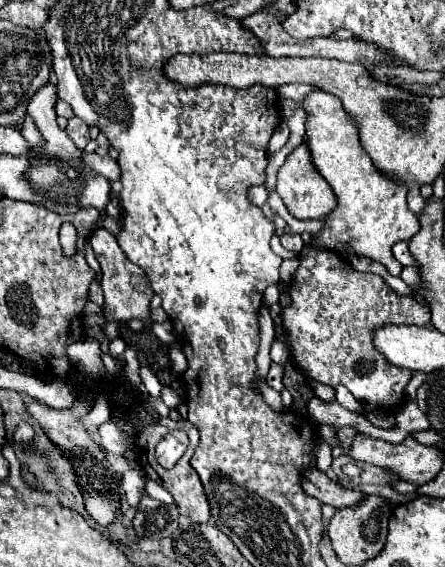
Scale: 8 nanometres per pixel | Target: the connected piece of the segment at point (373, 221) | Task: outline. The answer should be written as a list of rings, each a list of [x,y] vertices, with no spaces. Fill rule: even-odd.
[[[320,89],[310,91],[302,99],[302,107],[308,115],[306,119],[306,145],[312,155],[314,167],[334,189],[338,207],[330,219],[338,219],[346,225],[342,231],[334,231],[334,225],[328,221],[324,233],[316,235],[312,245],[320,249],[332,249],[334,243],[350,245],[358,255],[380,261],[390,275],[400,275],[402,265],[392,255],[392,245],[398,241],[408,241],[420,231],[418,217],[408,209],[406,203],[406,185],[386,179],[370,161],[366,151],[358,141],[354,123],[344,115],[344,109],[338,97],[324,93]]]

